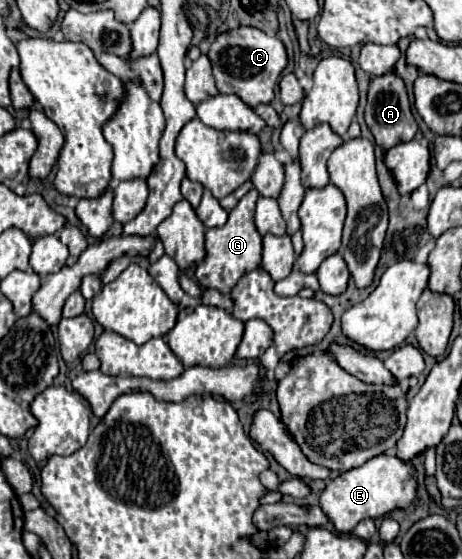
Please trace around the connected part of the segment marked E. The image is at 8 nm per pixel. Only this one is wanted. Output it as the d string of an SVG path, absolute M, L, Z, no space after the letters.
M375 455L365 465L345 471L331 479L321 493L319 505L329 513L335 529L339 533L351 533L355 525L363 519L377 519L389 515L395 509L407 509L417 495L415 467L397 455Z

